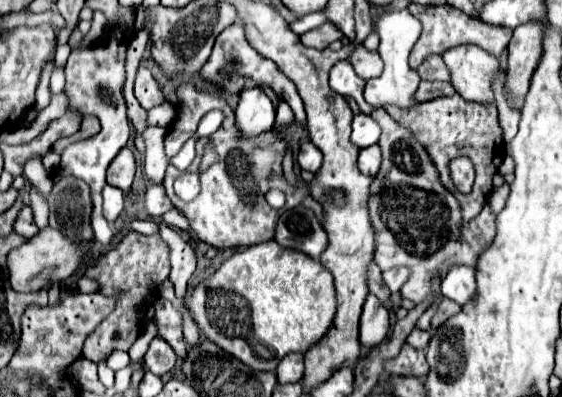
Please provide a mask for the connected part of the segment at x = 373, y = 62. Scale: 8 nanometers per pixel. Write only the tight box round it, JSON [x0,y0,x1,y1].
[349,47,381,79]

